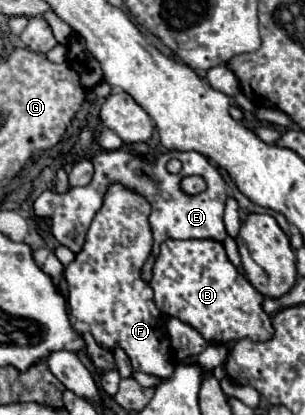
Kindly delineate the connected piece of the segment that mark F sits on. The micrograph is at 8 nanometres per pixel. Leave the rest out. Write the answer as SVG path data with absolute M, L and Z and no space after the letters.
M113 184L87 232L83 250L77 254L77 260L65 268L65 280L69 286L71 314L89 324L99 346L113 350L115 344L119 344L131 358L133 370L167 380L175 366L163 326L163 312L153 302L151 286L139 274L153 246L151 228L147 224L149 212L151 206L143 196L121 184Z

